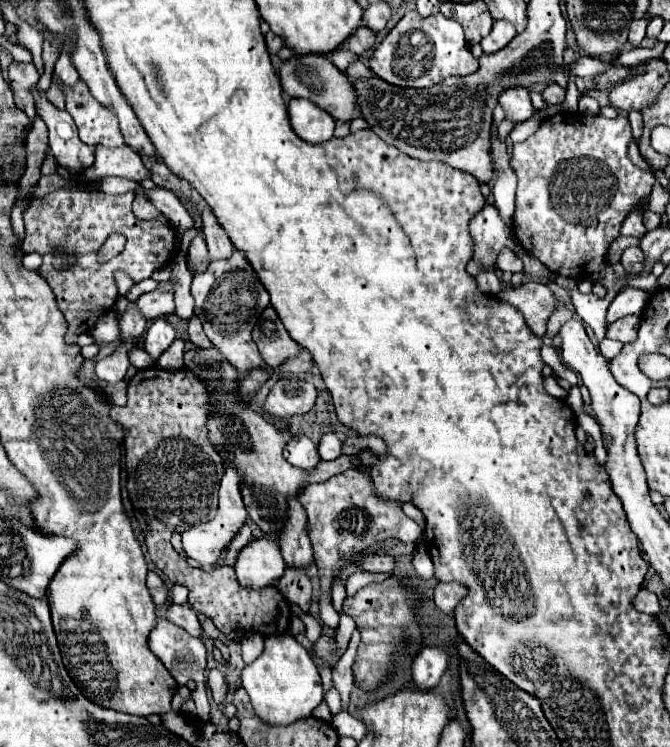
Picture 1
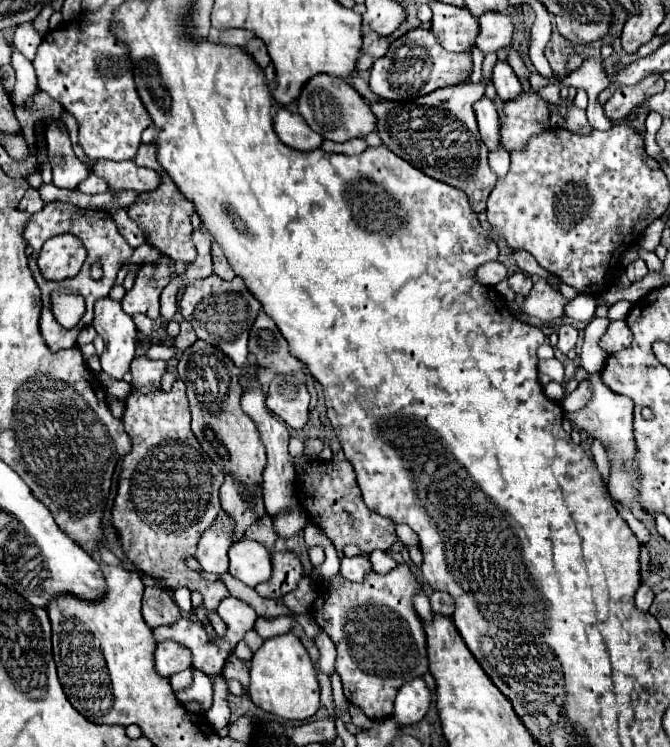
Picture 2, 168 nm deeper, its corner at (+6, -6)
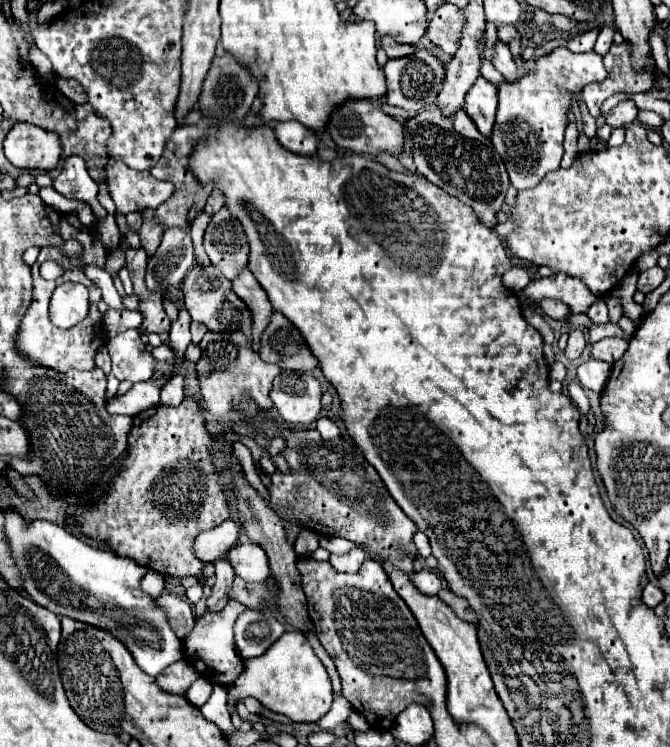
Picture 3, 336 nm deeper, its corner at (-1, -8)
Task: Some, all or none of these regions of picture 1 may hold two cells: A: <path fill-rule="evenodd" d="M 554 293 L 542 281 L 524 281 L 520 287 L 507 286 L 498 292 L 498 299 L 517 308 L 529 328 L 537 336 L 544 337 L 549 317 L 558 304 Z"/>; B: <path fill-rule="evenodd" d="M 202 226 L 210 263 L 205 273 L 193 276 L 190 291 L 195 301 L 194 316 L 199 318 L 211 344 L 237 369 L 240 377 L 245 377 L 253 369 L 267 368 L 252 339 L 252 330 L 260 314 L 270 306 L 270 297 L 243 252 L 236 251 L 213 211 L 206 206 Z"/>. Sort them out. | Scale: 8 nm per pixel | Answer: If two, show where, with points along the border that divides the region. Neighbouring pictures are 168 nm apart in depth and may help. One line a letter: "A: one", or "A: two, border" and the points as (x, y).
A: one
B: two, border (235, 250), (226, 259), (210, 261)

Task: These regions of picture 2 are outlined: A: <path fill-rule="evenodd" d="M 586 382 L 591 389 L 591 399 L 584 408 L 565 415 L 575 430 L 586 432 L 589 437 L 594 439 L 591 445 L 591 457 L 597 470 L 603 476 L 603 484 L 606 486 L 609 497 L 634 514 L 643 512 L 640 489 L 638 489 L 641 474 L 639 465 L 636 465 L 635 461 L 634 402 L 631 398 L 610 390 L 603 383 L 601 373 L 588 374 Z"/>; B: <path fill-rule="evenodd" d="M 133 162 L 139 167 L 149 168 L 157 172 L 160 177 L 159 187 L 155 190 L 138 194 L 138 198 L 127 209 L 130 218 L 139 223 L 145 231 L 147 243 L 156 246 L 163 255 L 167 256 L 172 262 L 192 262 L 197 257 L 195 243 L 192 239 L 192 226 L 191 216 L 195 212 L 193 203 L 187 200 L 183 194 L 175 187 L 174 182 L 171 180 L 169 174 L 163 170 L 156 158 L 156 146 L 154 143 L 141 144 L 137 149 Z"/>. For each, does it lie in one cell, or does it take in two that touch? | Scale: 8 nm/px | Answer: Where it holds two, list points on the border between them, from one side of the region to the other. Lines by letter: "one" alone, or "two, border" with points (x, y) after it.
A: two, border (594, 439), (604, 448), (608, 461), (606, 487)
B: one

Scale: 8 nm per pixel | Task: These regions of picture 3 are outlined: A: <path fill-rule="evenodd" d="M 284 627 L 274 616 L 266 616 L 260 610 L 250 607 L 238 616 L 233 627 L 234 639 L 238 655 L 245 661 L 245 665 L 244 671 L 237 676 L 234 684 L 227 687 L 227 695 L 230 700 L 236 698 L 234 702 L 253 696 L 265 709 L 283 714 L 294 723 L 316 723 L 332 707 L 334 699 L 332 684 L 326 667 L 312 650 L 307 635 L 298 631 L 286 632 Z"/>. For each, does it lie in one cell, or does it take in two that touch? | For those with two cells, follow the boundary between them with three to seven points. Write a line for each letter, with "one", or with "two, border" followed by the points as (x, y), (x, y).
A: two, border (285, 632), (262, 653), (245, 661)

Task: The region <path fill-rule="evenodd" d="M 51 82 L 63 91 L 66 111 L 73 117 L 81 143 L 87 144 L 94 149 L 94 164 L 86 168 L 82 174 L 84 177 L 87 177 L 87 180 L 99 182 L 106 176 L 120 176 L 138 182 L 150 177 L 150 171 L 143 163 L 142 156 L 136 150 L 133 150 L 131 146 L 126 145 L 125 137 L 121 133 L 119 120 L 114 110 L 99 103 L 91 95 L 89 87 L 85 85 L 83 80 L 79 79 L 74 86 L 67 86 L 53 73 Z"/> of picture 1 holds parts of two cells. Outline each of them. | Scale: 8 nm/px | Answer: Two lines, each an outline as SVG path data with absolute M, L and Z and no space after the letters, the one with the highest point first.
M53 73L51 82L63 91L66 111L73 117L81 143L93 149L100 145L105 147L126 146L116 113L99 103L91 95L89 87L83 80L79 79L74 86L67 86Z
M131 146L94 148L94 164L82 174L87 180L99 182L106 176L122 177L134 182L150 177L142 156Z

